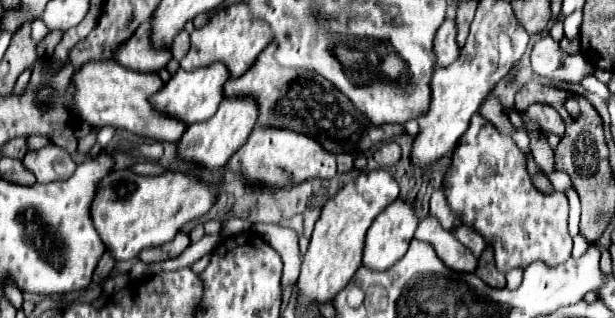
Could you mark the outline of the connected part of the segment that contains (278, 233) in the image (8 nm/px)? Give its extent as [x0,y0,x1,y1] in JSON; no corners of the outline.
[254,223,302,291]

